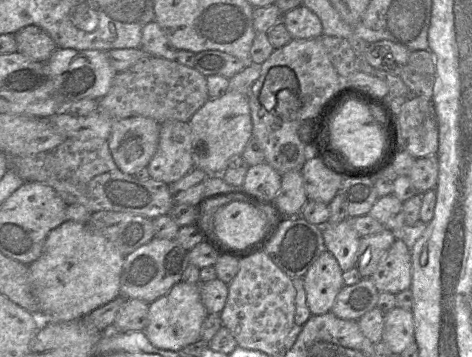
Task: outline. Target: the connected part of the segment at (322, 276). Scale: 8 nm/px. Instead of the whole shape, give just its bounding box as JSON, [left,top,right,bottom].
[304,250,343,315]

